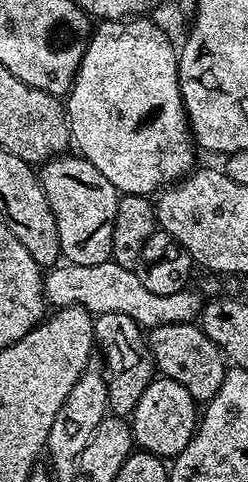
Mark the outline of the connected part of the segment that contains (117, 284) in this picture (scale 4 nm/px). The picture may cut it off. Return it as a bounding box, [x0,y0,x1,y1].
[43,261,201,329]

